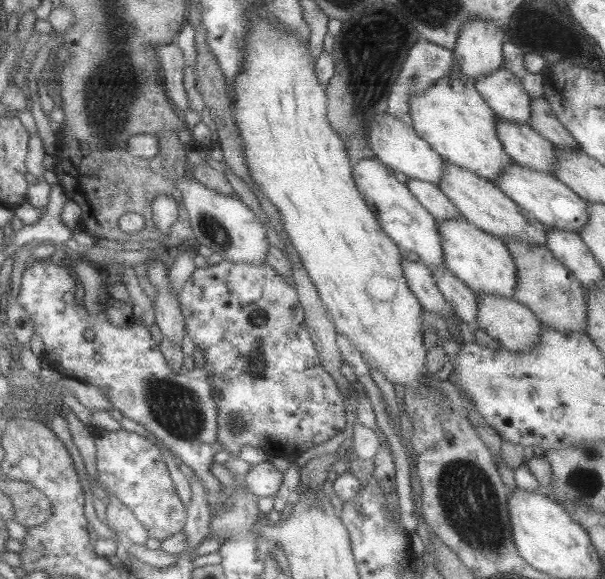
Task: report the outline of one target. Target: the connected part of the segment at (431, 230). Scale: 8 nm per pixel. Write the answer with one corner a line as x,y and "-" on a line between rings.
363,159
354,164
354,176
360,193
379,216
380,225
399,244
405,253
414,252
427,268
446,267
444,250
438,232
438,220
416,199
405,183
394,176
383,162

